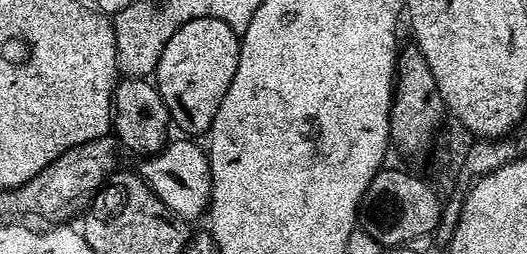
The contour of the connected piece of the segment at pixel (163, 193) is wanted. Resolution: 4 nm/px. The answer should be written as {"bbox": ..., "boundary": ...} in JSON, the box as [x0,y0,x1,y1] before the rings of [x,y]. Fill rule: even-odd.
{"bbox":[139,137,213,220],"boundary":[[[178,137],[178,142],[166,141],[165,145],[152,156],[140,159],[139,173],[141,179],[149,185],[167,204],[172,214],[182,220],[197,218],[209,209],[209,202],[213,199],[213,181],[211,180],[211,164],[204,145],[196,146],[196,141],[188,137]]]}

